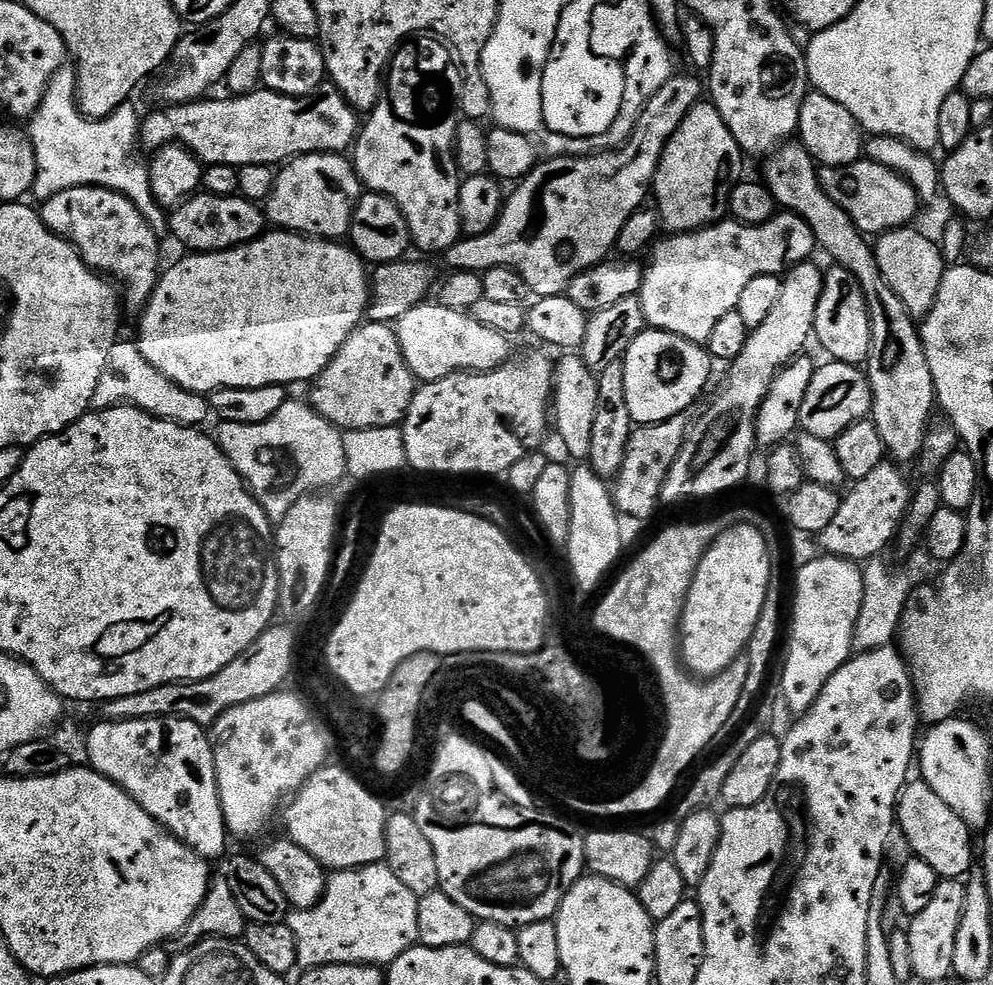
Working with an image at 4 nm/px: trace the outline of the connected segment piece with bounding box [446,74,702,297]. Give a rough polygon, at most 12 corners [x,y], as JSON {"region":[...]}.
{"region":[[674,74],[630,138],[557,156],[507,193],[449,269],[513,268],[558,296],[617,247],[701,103]]}

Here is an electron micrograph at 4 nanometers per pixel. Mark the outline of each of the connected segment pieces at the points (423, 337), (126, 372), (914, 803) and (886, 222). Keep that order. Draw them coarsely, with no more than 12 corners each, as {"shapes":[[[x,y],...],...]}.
{"shapes":[[[439,302],[394,327],[420,382],[492,372],[509,341]],[[117,342],[92,408],[141,408],[199,427],[207,395],[166,378]],[[923,779],[904,785],[899,835],[941,878],[973,871],[973,833]],[[870,159],[821,167],[824,193],[876,238],[909,227],[911,181]]]}

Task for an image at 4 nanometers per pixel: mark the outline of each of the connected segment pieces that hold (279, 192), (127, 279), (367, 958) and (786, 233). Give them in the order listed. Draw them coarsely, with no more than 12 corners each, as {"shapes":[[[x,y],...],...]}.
{"shapes":[[[347,155],[277,171],[266,220],[339,241],[361,195]],[[71,188],[46,227],[122,289],[133,314],[162,275],[161,237],[122,194]],[[387,863],[331,873],[286,923],[301,969],[385,967],[419,943]],[[787,210],[661,239],[638,295],[649,329],[698,345],[746,282],[818,248]]]}

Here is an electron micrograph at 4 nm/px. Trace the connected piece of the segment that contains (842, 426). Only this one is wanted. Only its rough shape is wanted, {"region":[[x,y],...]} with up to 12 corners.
{"region":[[821,363],[800,428],[835,441],[871,417],[863,367]]}

